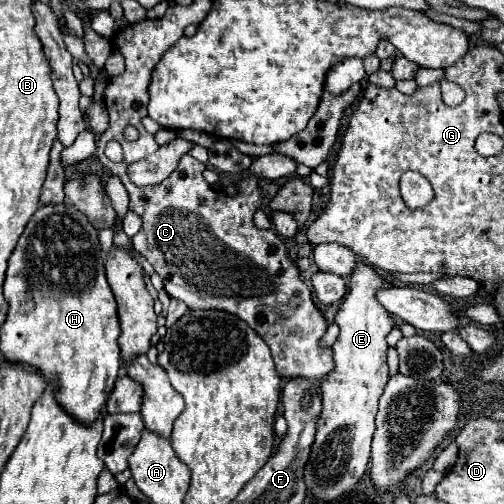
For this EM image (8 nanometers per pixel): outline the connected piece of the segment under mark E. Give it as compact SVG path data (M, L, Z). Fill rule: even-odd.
M358 264L356 272L348 278L350 292L336 314L336 324L340 326L340 336L332 346L336 368L322 382L322 412L316 422L316 440L304 466L304 484L308 492L322 502L332 502L348 494L364 476L370 458L378 398L388 382L388 346L384 338L394 326L394 318L374 298L374 290L386 286L390 284L380 278L372 266Z

